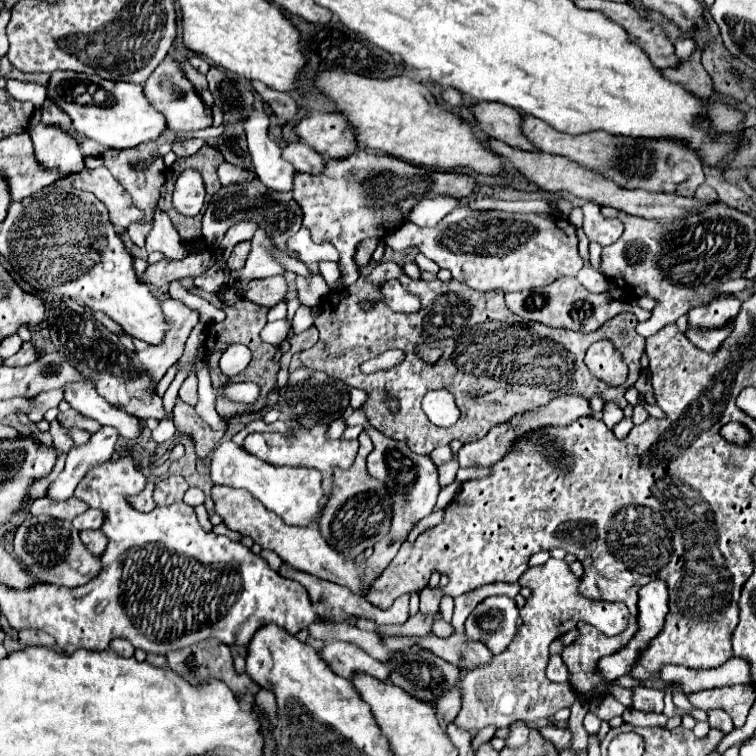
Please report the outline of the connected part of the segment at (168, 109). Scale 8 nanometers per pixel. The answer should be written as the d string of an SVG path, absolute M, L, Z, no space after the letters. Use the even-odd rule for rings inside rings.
M166 56L162 60L162 64L152 72L152 76L144 82L144 92L150 100L150 104L166 116L170 132L182 132L182 130L186 132L186 130L200 130L200 128L212 126L210 108L196 94L190 80L180 72L180 66L172 56Z

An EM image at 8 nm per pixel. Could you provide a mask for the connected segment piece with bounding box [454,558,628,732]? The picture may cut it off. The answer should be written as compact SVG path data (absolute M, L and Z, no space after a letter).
M550 558L544 566L536 566L524 572L524 576L520 578L520 586L530 588L532 594L520 610L522 626L504 652L492 656L488 664L476 666L464 674L460 682L462 710L454 720L460 728L472 732L482 730L490 724L508 728L512 722L536 722L574 704L574 700L578 698L576 692L568 684L550 682L544 674L548 662L548 646L556 638L576 628L580 620L596 626L608 636L624 632L628 624L628 608L624 608L624 604L584 600L584 596L578 594L578 582L580 580L570 572L568 564L554 558Z

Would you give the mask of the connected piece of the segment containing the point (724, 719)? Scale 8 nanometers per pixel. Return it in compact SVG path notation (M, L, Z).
M708 710L708 724L710 724L710 728L720 730L722 734L730 734L734 730L730 716L726 712L720 712L720 710Z

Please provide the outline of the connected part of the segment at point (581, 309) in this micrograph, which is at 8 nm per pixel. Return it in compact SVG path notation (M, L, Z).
M560 278L554 284L550 284L548 288L508 292L506 306L512 314L520 316L522 320L540 322L550 328L576 330L582 334L590 334L590 332L598 330L604 322L608 322L610 318L614 318L621 312L632 312L639 322L644 322L651 317L651 312L640 308L640 306L632 306L632 304L620 302L620 300L608 300L604 294L588 292L576 278Z

